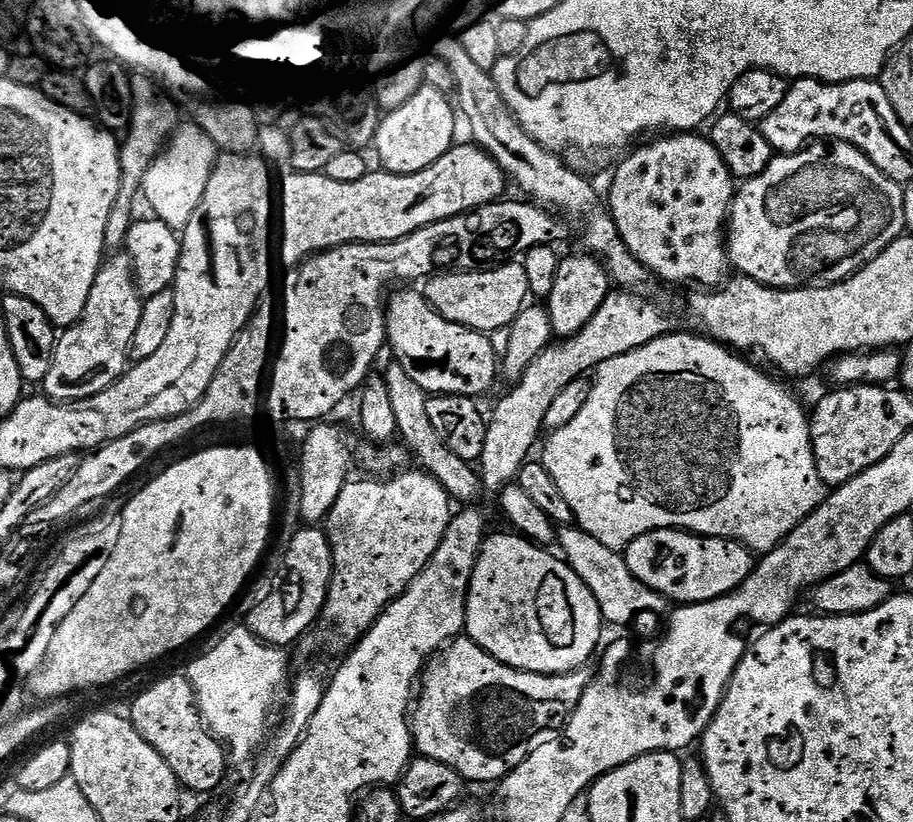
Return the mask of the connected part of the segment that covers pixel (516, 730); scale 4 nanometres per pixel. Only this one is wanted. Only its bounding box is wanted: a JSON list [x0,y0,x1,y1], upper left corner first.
[410,638,590,784]

